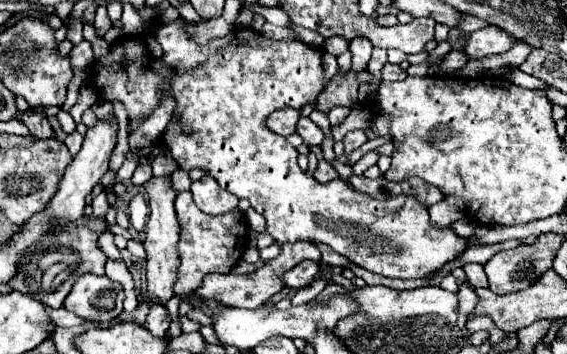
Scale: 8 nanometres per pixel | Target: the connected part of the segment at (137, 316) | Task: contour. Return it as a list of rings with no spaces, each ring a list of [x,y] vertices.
[[[139,304],[139,306],[133,312],[128,313],[126,311],[123,311],[116,319],[122,323],[137,322],[144,324],[148,310],[149,308],[147,304]]]

